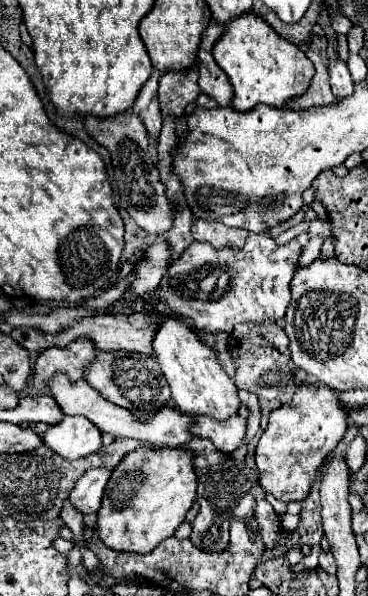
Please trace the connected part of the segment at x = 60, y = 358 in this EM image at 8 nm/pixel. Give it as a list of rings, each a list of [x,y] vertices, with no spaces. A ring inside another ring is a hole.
[[[86,338],[72,342],[68,348],[48,348],[40,352],[34,366],[32,388],[36,392],[48,390],[48,382],[54,378],[56,372],[64,372],[72,382],[80,380],[84,376],[84,366],[92,362],[94,354],[96,350]]]

